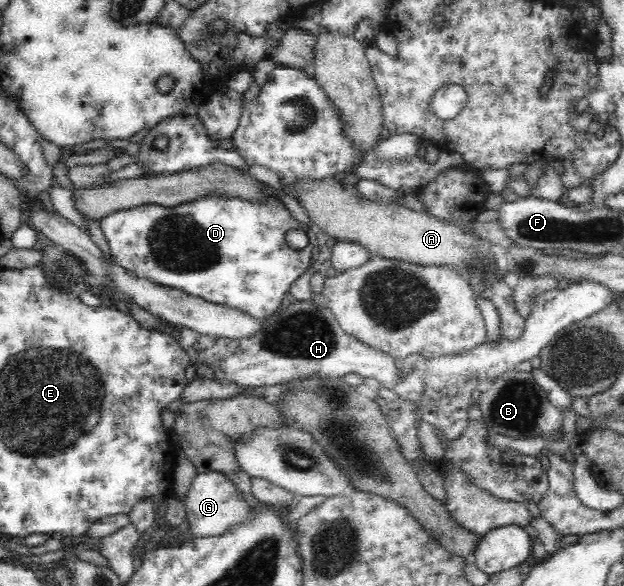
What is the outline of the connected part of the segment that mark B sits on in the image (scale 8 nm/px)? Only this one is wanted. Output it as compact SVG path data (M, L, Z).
M503 372L493 383L482 387L478 407L483 412L485 426L491 433L506 435L513 439L529 439L541 437L551 440L561 434L563 413L553 407L547 394L537 386L529 372Z

